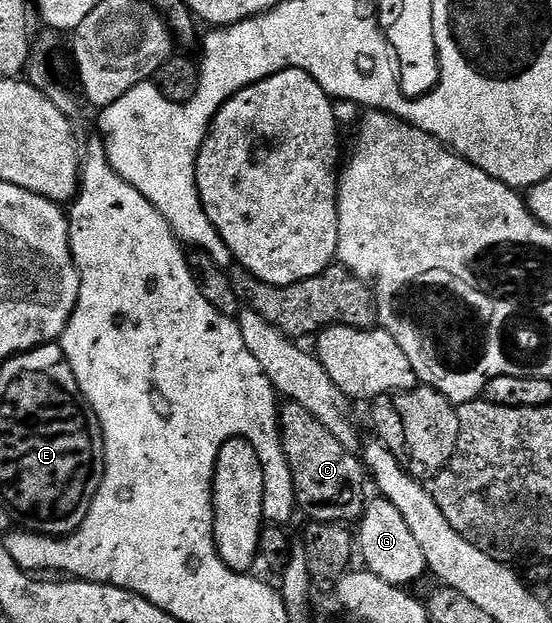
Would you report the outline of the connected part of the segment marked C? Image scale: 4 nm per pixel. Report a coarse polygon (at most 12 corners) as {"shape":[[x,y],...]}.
{"shape":[[305,407],[277,424],[311,521],[363,516],[365,466]]}

